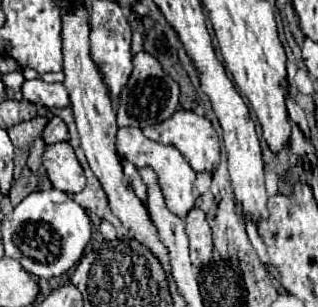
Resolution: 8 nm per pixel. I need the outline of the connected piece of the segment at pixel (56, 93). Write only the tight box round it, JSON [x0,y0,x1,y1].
[21,79,69,107]

